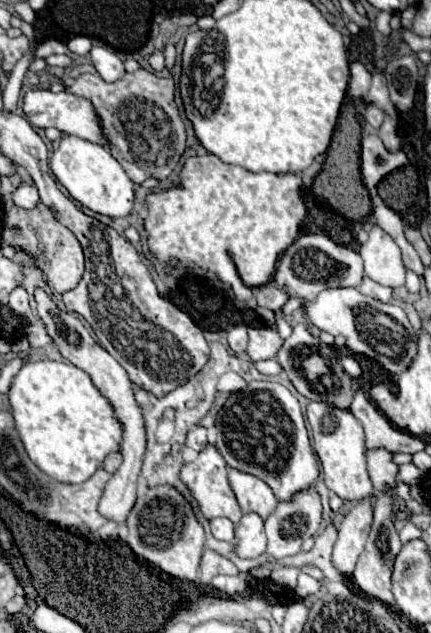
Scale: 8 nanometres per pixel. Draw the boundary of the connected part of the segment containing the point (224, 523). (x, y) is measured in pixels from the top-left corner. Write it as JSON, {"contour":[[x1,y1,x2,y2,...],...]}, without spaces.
{"contour":[[217,517,217,519,211,519,211,533,215,539,233,541,235,539,235,525,227,517]]}

